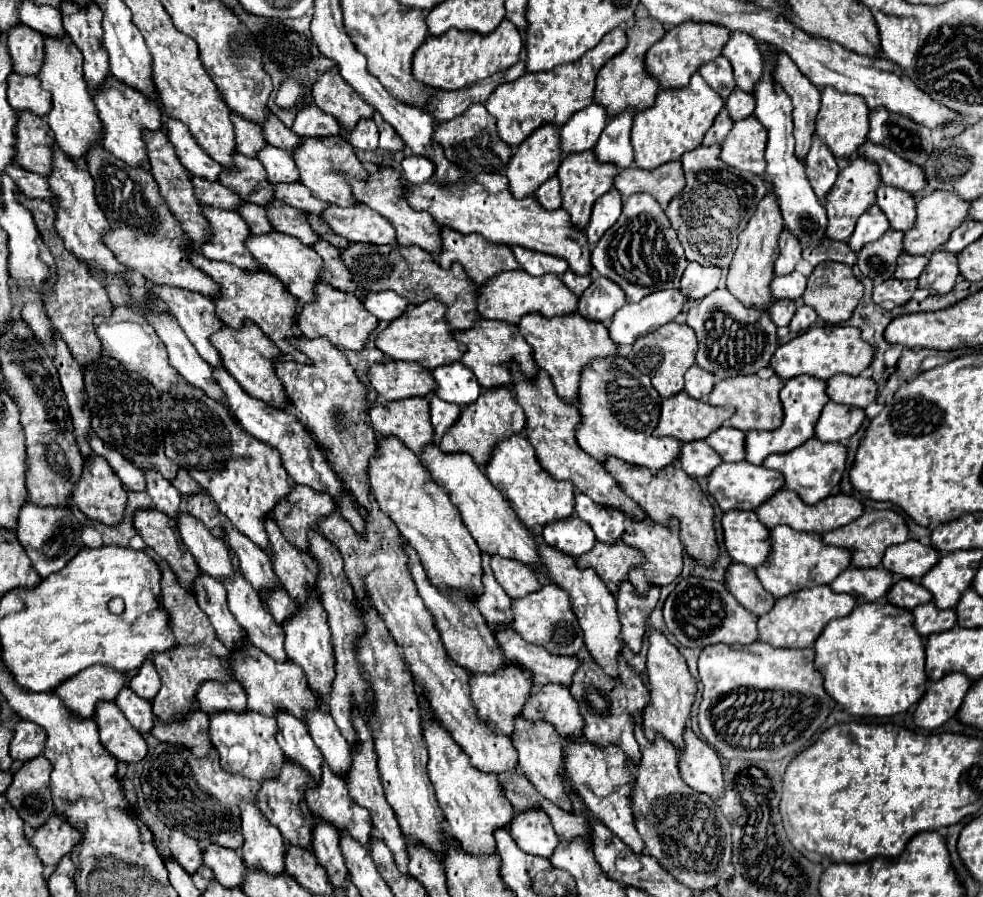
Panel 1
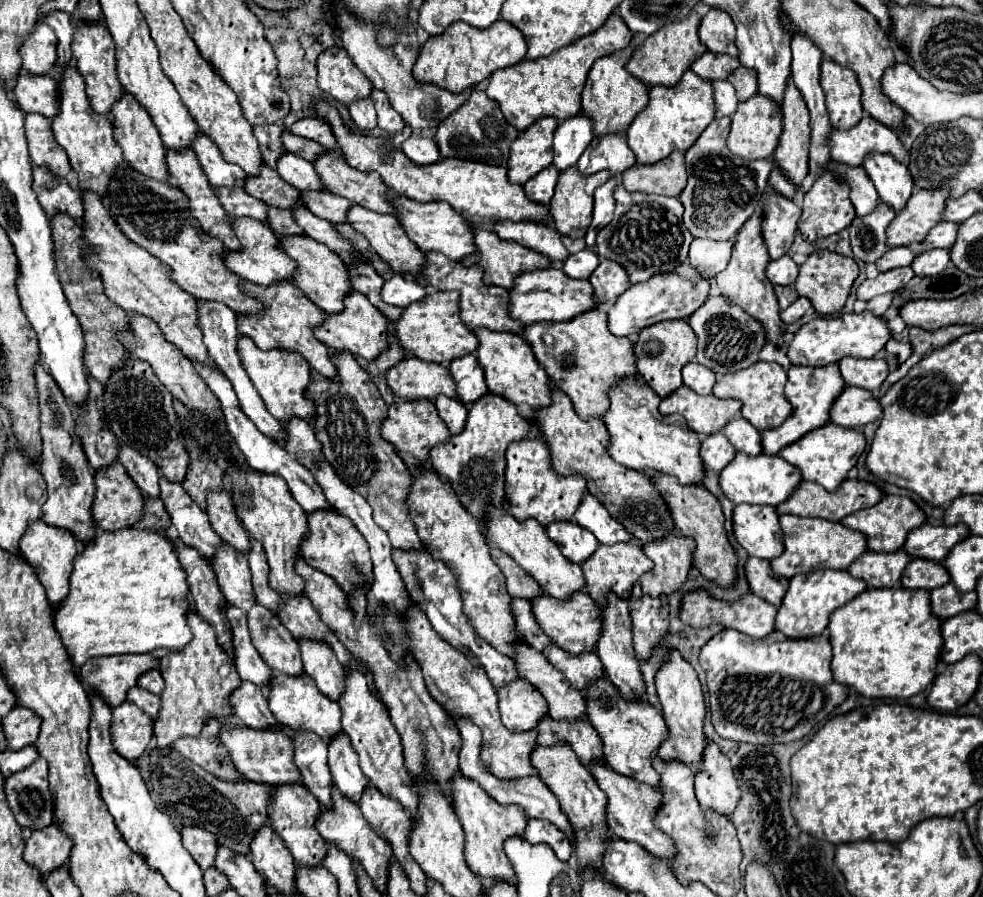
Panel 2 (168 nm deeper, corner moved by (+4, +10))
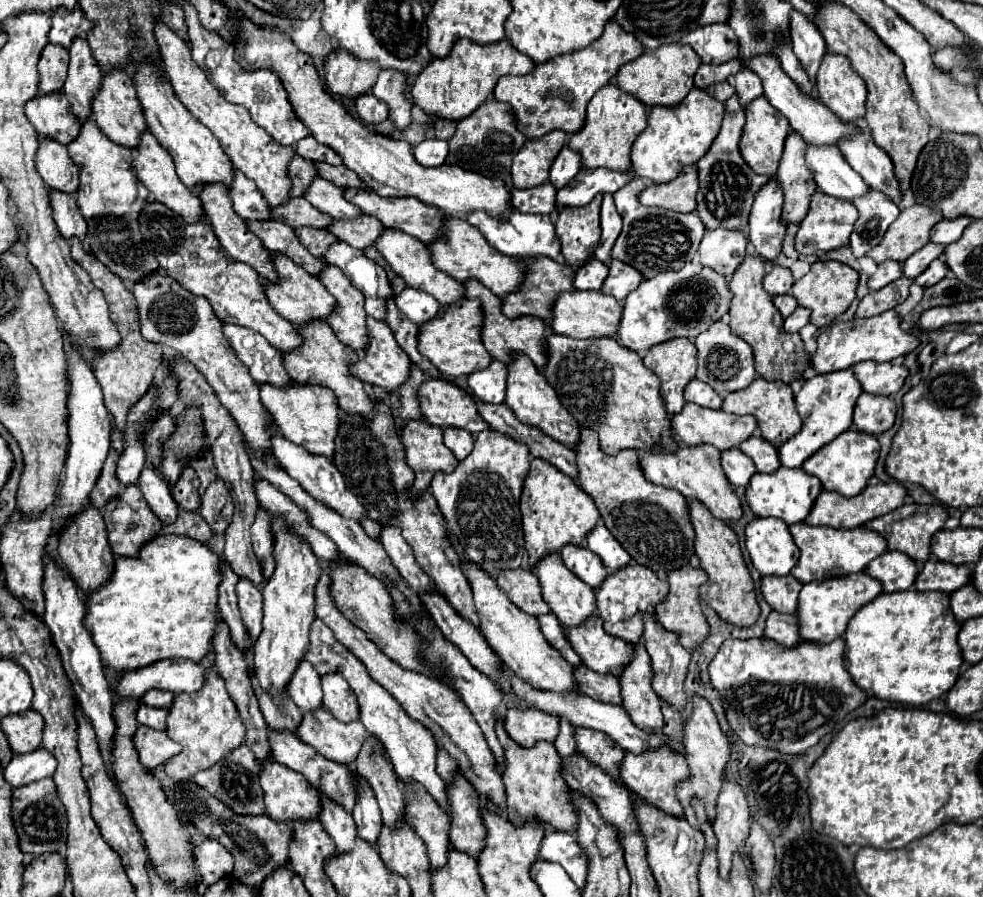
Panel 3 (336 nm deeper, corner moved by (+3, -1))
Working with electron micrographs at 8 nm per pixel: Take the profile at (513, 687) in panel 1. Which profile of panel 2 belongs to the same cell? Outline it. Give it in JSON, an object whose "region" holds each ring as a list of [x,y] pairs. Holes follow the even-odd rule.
{"region":[[[515,680],[507,688],[497,690],[497,694],[501,720],[505,728],[513,732],[533,730],[549,714],[549,706],[541,692],[537,692],[537,688],[527,680]]]}

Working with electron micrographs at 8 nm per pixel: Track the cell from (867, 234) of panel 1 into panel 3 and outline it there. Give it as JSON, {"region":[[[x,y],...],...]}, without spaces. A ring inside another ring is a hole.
{"region":[[[810,147],[806,163],[814,175],[818,189],[832,197],[842,197],[852,201],[868,193],[864,179],[846,163],[838,147]]]}

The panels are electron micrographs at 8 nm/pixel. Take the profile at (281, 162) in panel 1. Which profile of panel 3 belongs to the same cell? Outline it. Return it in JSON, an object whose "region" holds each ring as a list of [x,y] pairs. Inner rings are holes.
{"region":[[[314,177],[310,187],[304,193],[304,199],[308,199],[308,203],[312,203],[316,209],[330,215],[332,219],[350,219],[350,215],[362,213],[360,209],[354,209],[342,197],[342,193],[344,191],[340,187],[336,187],[334,183],[330,183],[322,177]]]}

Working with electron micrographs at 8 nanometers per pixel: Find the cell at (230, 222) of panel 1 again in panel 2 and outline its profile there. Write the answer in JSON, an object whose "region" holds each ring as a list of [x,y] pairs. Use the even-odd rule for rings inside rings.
{"region":[[[235,218],[233,222],[235,234],[243,244],[243,250],[239,252],[229,252],[229,256],[225,256],[225,266],[231,268],[235,274],[239,274],[243,280],[249,280],[253,284],[259,286],[269,286],[269,284],[277,284],[281,280],[293,280],[295,276],[295,268],[297,262],[291,260],[283,248],[279,246],[279,238],[275,236],[275,232],[265,226],[263,222],[257,220],[247,220],[247,218]]]}

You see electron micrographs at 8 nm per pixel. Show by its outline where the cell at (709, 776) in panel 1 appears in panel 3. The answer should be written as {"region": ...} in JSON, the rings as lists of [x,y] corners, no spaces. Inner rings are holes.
{"region":[[[722,781],[712,829],[718,839],[716,853],[720,863],[720,875],[726,879],[730,873],[732,855],[738,851],[738,845],[742,845],[750,831],[750,807],[742,787],[736,781]]]}

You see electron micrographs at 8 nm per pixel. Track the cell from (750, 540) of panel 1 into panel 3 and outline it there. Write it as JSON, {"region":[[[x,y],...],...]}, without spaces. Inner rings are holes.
{"region":[[[756,517],[746,529],[746,551],[760,575],[788,575],[798,561],[798,547],[788,525],[776,517]]]}

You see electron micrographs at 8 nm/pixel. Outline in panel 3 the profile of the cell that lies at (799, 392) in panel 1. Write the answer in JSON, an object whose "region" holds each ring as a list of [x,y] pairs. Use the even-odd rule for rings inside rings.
{"region":[[[834,371],[834,375],[814,375],[812,379],[804,379],[802,389],[794,397],[796,409],[802,417],[802,429],[778,447],[782,467],[800,467],[812,453],[830,443],[842,431],[848,431],[852,425],[852,409],[860,393],[862,387],[858,387],[852,371]]]}

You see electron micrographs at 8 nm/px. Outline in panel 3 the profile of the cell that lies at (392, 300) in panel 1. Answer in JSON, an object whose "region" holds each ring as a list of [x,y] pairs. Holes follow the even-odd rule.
{"region":[[[406,287],[400,295],[396,295],[394,303],[416,325],[422,325],[424,321],[436,317],[440,309],[440,303],[432,295],[426,295],[424,291],[410,289],[410,287]]]}

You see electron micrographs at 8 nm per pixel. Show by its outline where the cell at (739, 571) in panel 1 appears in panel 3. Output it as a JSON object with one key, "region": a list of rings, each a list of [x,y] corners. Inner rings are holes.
{"region":[[[790,575],[762,577],[762,583],[760,583],[760,591],[762,591],[766,603],[774,611],[780,611],[780,613],[794,613],[796,611],[800,587],[802,587],[802,583]]]}

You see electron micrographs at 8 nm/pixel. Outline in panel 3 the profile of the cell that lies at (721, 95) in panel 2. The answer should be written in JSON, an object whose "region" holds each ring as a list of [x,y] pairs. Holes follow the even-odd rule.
{"region":[[[722,81],[722,83],[716,83],[714,87],[708,87],[706,89],[710,95],[714,95],[720,103],[726,103],[732,95],[734,95],[734,87],[730,85],[730,83],[726,83],[726,81]]]}

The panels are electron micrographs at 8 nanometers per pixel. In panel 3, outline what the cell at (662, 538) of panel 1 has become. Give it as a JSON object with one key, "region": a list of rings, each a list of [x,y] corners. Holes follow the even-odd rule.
{"region":[[[688,565],[688,567],[680,567],[676,571],[670,571],[668,573],[670,591],[664,597],[664,601],[658,603],[658,607],[656,607],[656,617],[662,623],[662,627],[666,627],[666,631],[676,633],[680,637],[680,643],[688,651],[692,651],[696,645],[700,645],[704,641],[704,637],[708,635],[708,623],[706,623],[706,617],[698,603],[698,589],[702,583],[706,583],[706,573],[700,567],[694,569]]]}

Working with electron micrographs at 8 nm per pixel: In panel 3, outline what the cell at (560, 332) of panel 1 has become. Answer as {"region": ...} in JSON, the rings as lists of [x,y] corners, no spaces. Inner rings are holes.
{"region":[[[552,333],[546,337],[546,345],[546,381],[556,389],[560,403],[578,423],[598,433],[602,451],[614,455],[618,447],[650,449],[656,443],[670,447],[670,451],[676,447],[670,431],[670,417],[658,395],[658,377],[644,367],[638,353],[622,347],[614,337],[578,341]]]}

